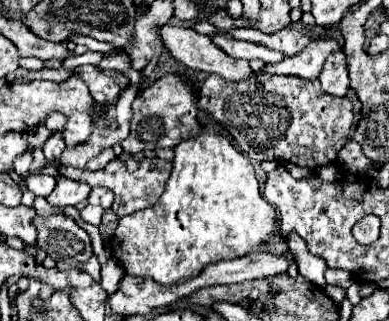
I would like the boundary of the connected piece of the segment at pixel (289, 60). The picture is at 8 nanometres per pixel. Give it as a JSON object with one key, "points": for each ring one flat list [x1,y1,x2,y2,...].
{"points":[[335,39,329,41,315,41,301,53,293,57,285,57,277,65,265,65,265,73,279,73,279,75,297,75,297,77,309,77,317,79,321,75,321,69,325,65,325,59,329,53,335,53,341,49,341,45]]}

